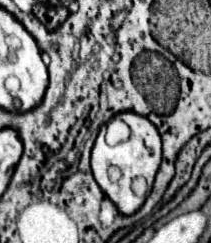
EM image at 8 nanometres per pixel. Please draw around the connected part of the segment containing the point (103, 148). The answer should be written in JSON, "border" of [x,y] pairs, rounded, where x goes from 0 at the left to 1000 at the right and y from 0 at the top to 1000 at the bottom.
{"border":[[[573,457],[564,481],[621,523],[621,564],[592,588],[545,597],[545,605],[517,605],[498,588],[498,564],[460,564],[441,621],[431,621],[431,695],[441,695],[450,745],[469,753],[488,794],[555,844],[564,877],[621,885],[687,827],[687,811],[649,811],[630,794],[630,745],[649,728],[687,728],[697,770],[716,778],[725,728],[735,728],[754,671],[763,671],[763,564],[754,564],[744,523],[678,473],[649,473],[630,457]]]}

